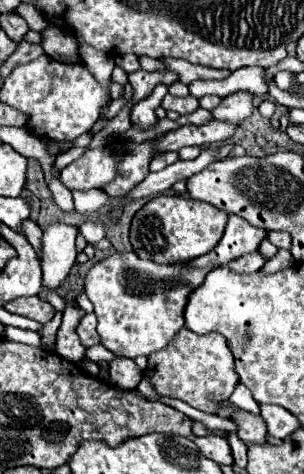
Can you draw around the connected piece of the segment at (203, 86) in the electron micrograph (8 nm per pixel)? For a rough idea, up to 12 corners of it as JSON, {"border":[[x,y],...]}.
{"border":[[247,66],[225,80],[195,80],[195,98],[233,92],[267,94],[265,68]]}

